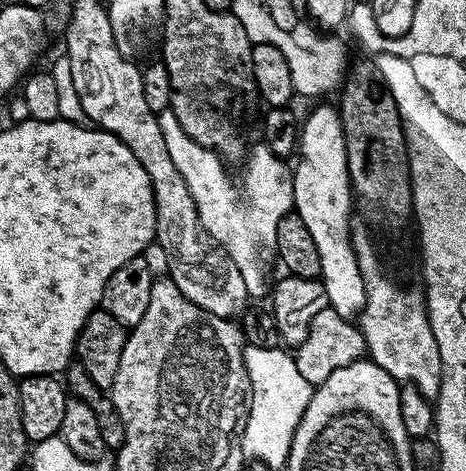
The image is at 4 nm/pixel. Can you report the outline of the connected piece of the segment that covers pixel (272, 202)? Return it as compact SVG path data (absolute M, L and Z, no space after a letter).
M171 110L160 113L163 142L167 142L167 154L175 162L175 170L183 174L191 198L195 198L201 226L208 239L218 245L239 266L243 282L247 282L250 297L266 295L265 264L261 261L261 251L273 244L279 222L294 211L293 206L293 168L282 157L277 156L264 144L250 147L245 164L245 196L233 185L229 172L224 168L222 157L210 148L204 148L185 133L179 118Z

